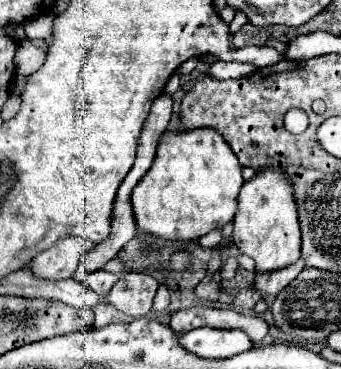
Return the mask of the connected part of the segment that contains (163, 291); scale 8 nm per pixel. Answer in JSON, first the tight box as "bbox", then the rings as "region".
{"bbox":[153,284,169,312],"region":[[[161,284],[161,286],[159,286],[159,294],[155,296],[155,306],[153,306],[153,310],[165,312],[167,306],[169,306],[169,290],[167,290],[167,286]]]}

